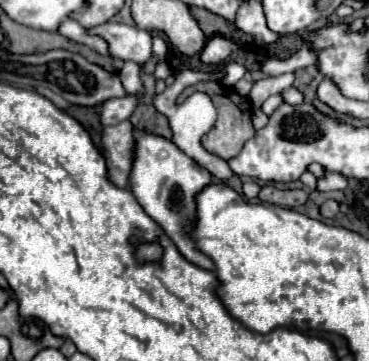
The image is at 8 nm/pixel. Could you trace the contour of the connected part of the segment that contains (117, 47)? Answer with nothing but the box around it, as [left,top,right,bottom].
[91,22,153,64]

